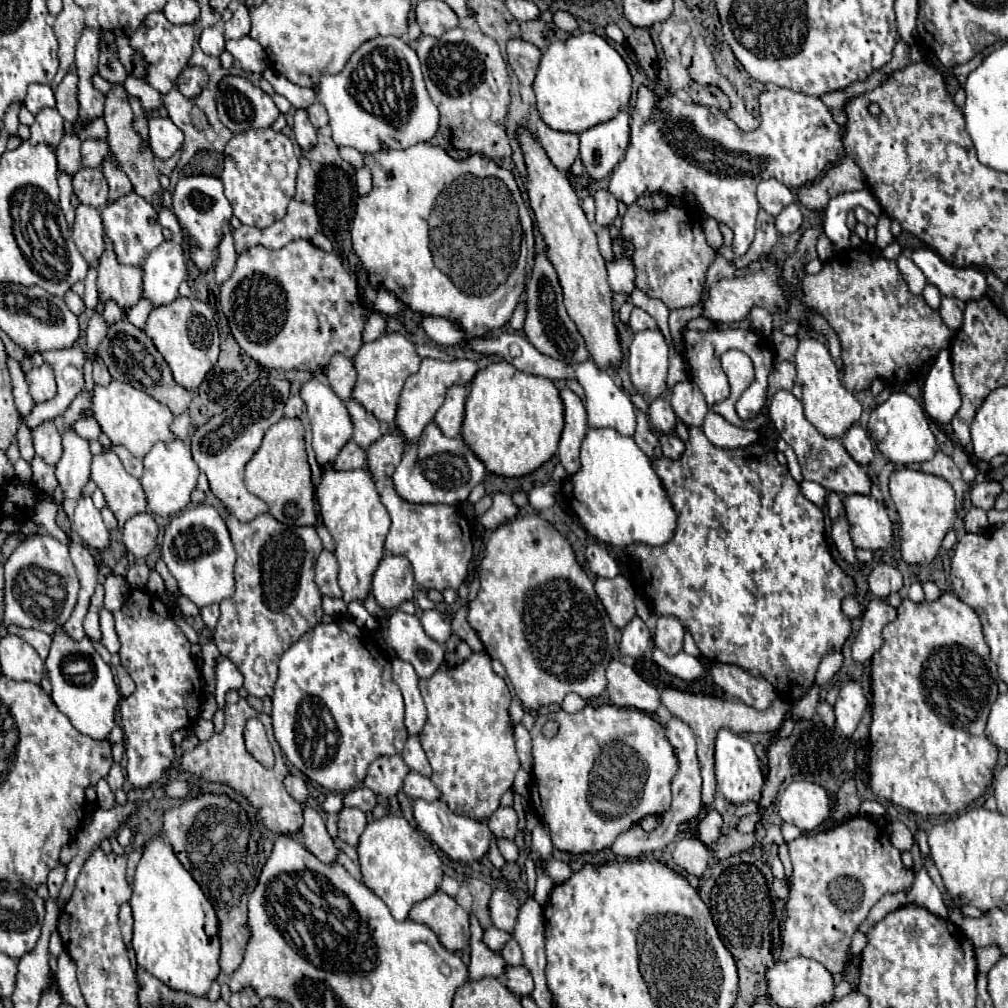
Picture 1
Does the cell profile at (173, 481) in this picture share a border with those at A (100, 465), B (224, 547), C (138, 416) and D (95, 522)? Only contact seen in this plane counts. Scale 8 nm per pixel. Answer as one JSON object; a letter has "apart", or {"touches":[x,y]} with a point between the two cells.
{"A":{"touches":[145,495]},"B":{"touches":[180,512]},"C":{"touches":[155,444]},"D":"apart"}

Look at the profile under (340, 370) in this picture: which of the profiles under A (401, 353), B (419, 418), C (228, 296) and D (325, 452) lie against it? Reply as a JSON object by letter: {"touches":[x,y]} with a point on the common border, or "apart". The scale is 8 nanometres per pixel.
{"A":{"touches":[356,377]},"B":"apart","C":{"touches":[336,354]},"D":{"touches":[335,393]}}

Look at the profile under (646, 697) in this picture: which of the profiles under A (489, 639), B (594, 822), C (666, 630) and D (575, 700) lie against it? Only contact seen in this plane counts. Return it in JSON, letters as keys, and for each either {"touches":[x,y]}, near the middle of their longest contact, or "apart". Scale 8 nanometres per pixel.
{"A":{"touches":[605,675]},"B":{"touches":[631,707]},"C":"apart","D":"apart"}

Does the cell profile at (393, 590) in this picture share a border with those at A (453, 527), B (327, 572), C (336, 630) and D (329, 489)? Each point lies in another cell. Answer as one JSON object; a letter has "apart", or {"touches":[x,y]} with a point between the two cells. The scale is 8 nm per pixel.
{"A":{"touches":[407,560]},"B":"apart","C":"apart","D":{"touches":[375,571]}}

